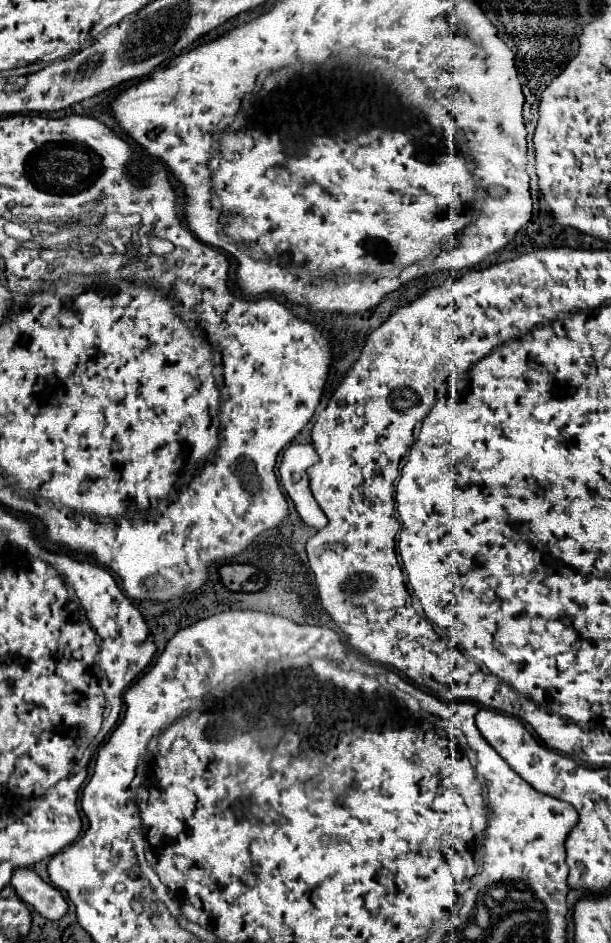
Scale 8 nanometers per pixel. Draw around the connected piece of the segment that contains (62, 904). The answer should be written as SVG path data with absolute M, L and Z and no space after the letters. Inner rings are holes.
M33 868L15 870L11 884L15 886L15 890L23 902L33 906L43 918L47 918L51 922L59 922L69 910L61 890L43 882Z

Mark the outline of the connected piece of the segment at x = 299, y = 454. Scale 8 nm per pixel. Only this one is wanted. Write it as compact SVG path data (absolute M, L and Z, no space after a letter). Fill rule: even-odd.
M291 444L281 458L279 480L289 498L293 500L301 520L321 530L327 524L327 518L323 516L323 510L319 508L309 490L309 476L307 476L307 468L313 466L315 462L317 452L311 444Z

